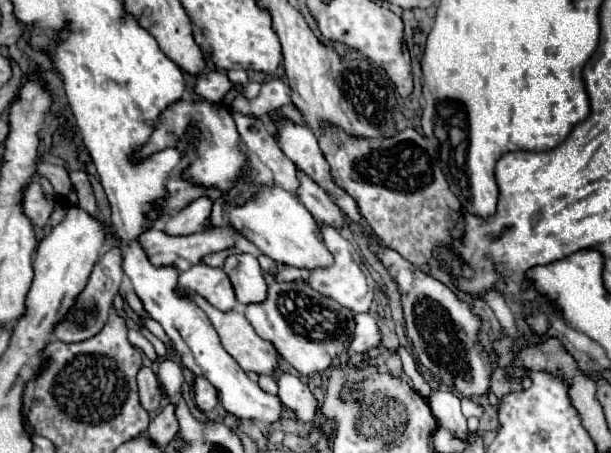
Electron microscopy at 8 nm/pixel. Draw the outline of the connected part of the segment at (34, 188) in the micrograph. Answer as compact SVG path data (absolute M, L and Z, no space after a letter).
M33 179L33 181L23 189L21 207L23 207L23 213L31 219L33 225L43 227L45 221L49 219L53 207L55 207L55 201L47 201L45 195L43 195L43 191L41 191L39 181Z

